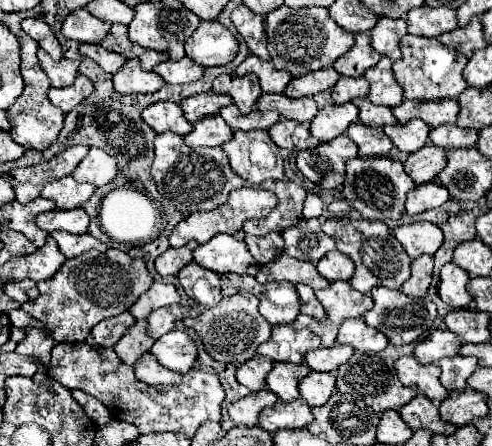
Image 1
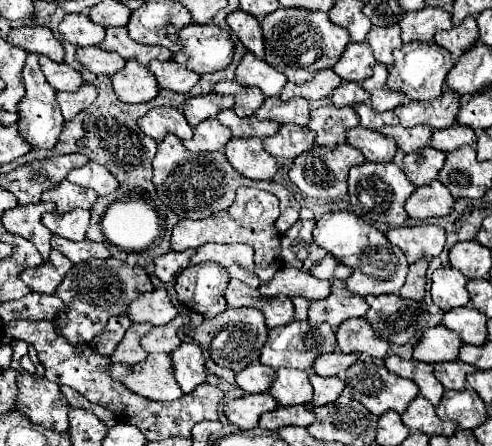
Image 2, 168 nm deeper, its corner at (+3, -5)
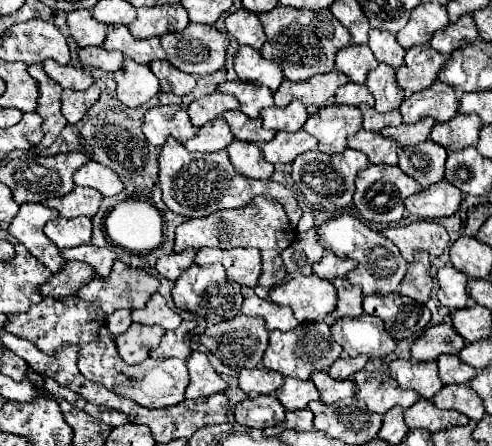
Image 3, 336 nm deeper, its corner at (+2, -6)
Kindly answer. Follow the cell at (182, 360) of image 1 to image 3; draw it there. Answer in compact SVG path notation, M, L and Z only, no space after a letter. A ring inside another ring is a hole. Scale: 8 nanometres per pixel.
M191 352L187 358L189 368L189 386L185 390L185 398L201 398L211 396L217 392L223 392L227 388L227 382L213 370L207 356L203 352Z

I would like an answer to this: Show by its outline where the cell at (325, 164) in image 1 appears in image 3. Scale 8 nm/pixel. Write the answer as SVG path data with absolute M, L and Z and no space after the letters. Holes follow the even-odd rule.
M347 148L341 154L323 154L319 150L309 150L293 162L291 176L293 176L295 184L301 188L301 192L305 194L305 198L309 200L309 204L321 206L329 212L335 212L335 210L349 208L353 204L355 176L367 164L369 164L367 156L357 150L351 150L351 148Z

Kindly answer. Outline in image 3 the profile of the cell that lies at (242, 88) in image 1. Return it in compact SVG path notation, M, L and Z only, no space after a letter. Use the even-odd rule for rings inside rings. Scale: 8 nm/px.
M223 82L217 86L223 94L233 94L239 100L239 110L247 114L249 118L257 118L263 108L269 108L273 104L273 92L263 86L247 84L247 82Z

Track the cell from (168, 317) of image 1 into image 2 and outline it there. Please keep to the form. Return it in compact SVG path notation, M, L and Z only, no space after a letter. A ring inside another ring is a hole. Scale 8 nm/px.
M178 319L168 323L168 325L160 325L154 327L148 335L142 337L142 347L146 353L172 353L180 347L180 337L178 337Z

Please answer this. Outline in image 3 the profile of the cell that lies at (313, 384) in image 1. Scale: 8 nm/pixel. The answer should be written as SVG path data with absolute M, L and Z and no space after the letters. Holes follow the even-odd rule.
M313 372L311 380L315 382L321 394L321 402L325 404L333 404L355 394L355 384L351 380L333 380L327 372Z

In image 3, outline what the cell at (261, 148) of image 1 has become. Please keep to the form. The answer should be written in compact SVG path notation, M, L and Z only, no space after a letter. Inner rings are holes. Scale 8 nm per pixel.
M233 140L227 148L227 154L229 154L229 160L233 164L233 168L247 176L247 178L253 178L253 180L267 180L271 178L273 174L273 166L265 160L263 156L263 150L253 144L253 142L239 142L239 140Z

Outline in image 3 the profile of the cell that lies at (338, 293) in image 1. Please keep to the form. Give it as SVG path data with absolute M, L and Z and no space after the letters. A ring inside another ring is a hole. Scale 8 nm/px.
M337 278L333 282L335 290L337 290L337 306L335 310L329 314L333 320L339 320L339 318L357 318L361 316L363 308L361 308L361 302L363 302L363 292L359 286L351 286L345 278Z

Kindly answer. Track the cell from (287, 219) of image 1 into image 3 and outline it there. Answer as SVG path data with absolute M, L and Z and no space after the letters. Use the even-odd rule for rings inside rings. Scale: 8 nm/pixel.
M169 138L159 154L159 186L163 190L163 202L169 210L185 216L185 218L205 218L217 210L225 208L239 208L245 206L253 196L271 196L287 212L287 218L291 220L291 226L297 228L303 210L295 202L293 194L279 182L273 180L251 180L235 172L235 168L229 162L229 156L225 150L203 154L203 152L189 152L181 142L175 138Z

